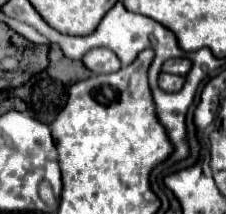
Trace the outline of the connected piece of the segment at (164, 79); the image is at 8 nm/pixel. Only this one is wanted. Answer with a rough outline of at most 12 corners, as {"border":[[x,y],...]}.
{"border":[[159,74],[159,88],[177,92],[185,78],[173,74]]}

